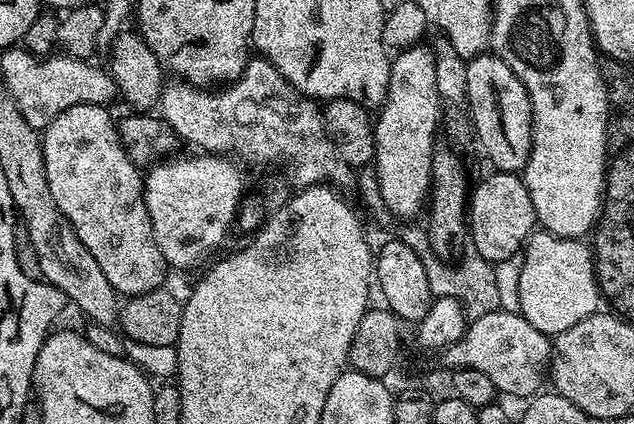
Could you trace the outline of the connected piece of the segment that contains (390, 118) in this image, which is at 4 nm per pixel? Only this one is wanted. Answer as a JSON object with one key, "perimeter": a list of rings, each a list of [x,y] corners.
{"perimeter":[[[424,44],[408,46],[399,51],[391,59],[390,84],[386,92],[384,105],[379,107],[377,116],[374,118],[375,129],[375,157],[376,178],[374,184],[380,189],[380,195],[384,201],[384,207],[388,209],[389,215],[394,219],[412,220],[420,209],[426,206],[426,199],[430,194],[432,184],[432,156],[437,147],[436,125],[442,122],[442,103],[438,92],[438,83],[434,73],[434,53],[428,50]]]}

